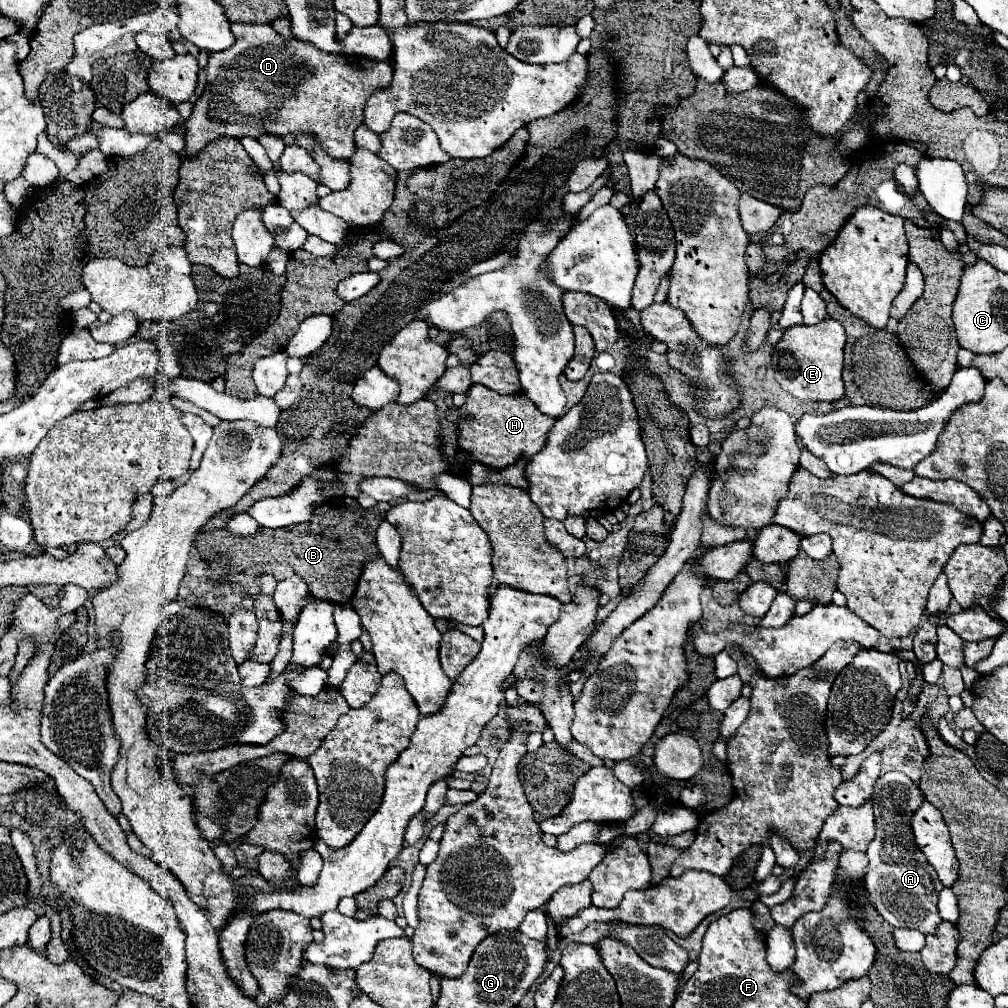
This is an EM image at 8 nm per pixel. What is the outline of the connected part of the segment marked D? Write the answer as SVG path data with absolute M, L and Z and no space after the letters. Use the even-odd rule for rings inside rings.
M232 23L232 33L236 37L234 45L210 53L208 57L208 83L202 97L194 103L194 111L186 121L186 147L184 157L196 157L212 139L218 137L252 137L258 139L264 133L284 137L292 133L308 133L320 143L320 147L334 159L348 159L354 155L354 131L364 121L364 105L378 89L390 87L392 67L386 61L370 61L350 55L324 55L308 43L296 39L282 39L270 25L248 25Z

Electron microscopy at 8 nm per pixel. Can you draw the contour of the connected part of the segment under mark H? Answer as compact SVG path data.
M472 385L466 393L466 403L456 411L460 415L458 447L464 447L474 461L492 469L506 469L518 463L524 455L532 459L546 447L548 431L556 421L550 415L542 415L522 391L514 395L500 395L484 385Z

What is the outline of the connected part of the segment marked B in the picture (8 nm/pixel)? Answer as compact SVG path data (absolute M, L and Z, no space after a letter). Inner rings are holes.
M338 499L338 505L328 501L316 507L310 521L284 529L258 527L250 537L232 535L226 527L200 533L196 537L196 547L202 559L212 559L216 553L228 555L234 573L242 573L258 563L286 563L306 581L312 595L334 599L334 603L348 603L354 595L364 561L380 553L376 547L376 527L382 519L384 513L378 509L362 509L354 499ZM360 519L366 519L368 525L362 527Z

